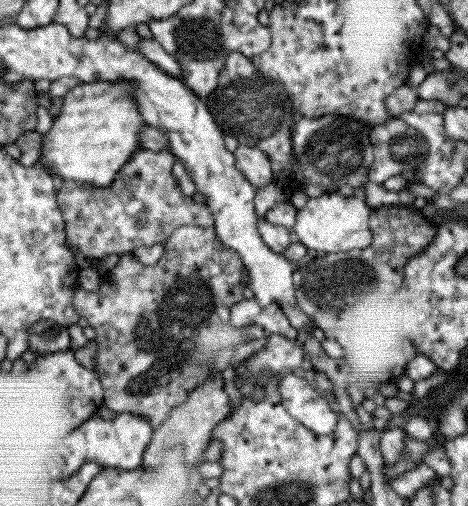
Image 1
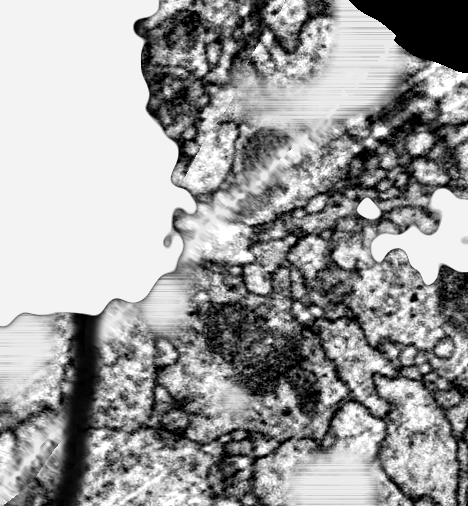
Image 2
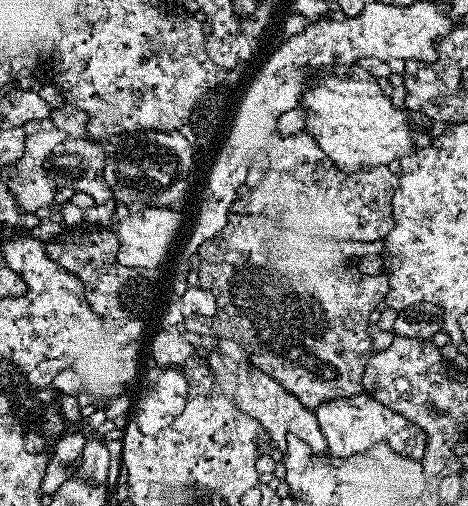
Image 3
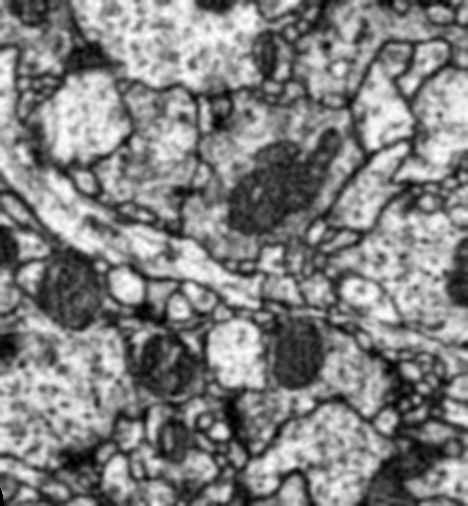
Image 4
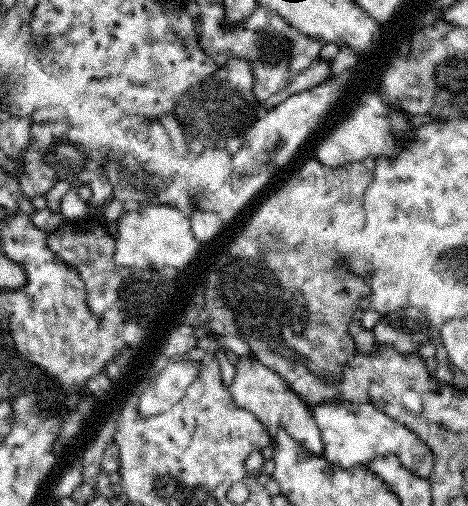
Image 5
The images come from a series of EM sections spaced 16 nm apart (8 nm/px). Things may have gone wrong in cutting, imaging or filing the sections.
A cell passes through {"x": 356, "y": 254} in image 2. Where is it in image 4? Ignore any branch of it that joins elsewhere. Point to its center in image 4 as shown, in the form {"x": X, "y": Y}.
{"x": 358, "y": 292}

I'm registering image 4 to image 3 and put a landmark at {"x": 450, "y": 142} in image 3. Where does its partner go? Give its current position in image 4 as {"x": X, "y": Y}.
{"x": 94, "y": 34}

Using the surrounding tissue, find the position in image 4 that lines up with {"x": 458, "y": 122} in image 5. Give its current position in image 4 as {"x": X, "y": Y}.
{"x": 73, "y": 1}

